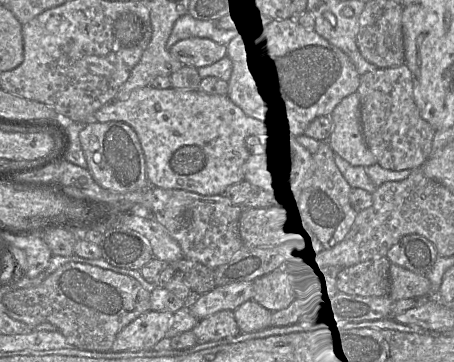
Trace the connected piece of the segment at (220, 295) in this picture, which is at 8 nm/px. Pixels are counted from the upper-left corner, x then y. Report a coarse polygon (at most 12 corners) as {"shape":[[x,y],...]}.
{"shape":[[253,281],[192,296],[198,319],[234,311],[253,297]]}

